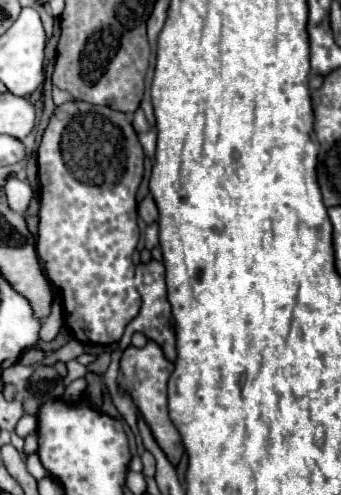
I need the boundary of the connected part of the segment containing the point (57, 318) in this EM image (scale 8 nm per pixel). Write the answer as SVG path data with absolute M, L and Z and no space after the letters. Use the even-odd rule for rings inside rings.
M55 300L51 306L51 316L47 316L47 320L41 322L39 338L45 342L53 340L59 334L61 324L63 324L63 304L61 304L61 300Z

